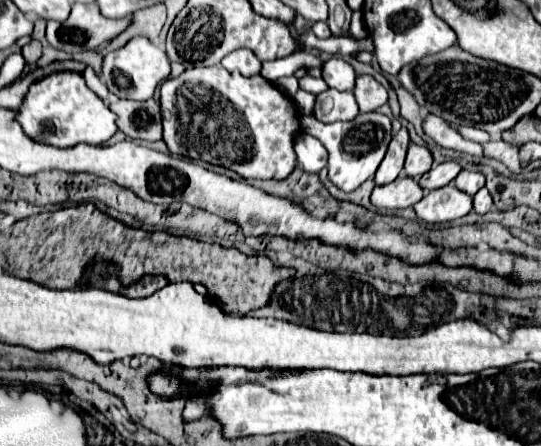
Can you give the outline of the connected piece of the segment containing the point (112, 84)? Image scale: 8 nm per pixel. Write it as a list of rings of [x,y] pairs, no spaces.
[[[148,37],[130,39],[124,47],[108,53],[102,65],[102,81],[114,95],[122,99],[148,101],[154,95],[158,83],[168,79],[168,75],[170,75],[170,63],[166,53],[160,47],[156,47]]]

